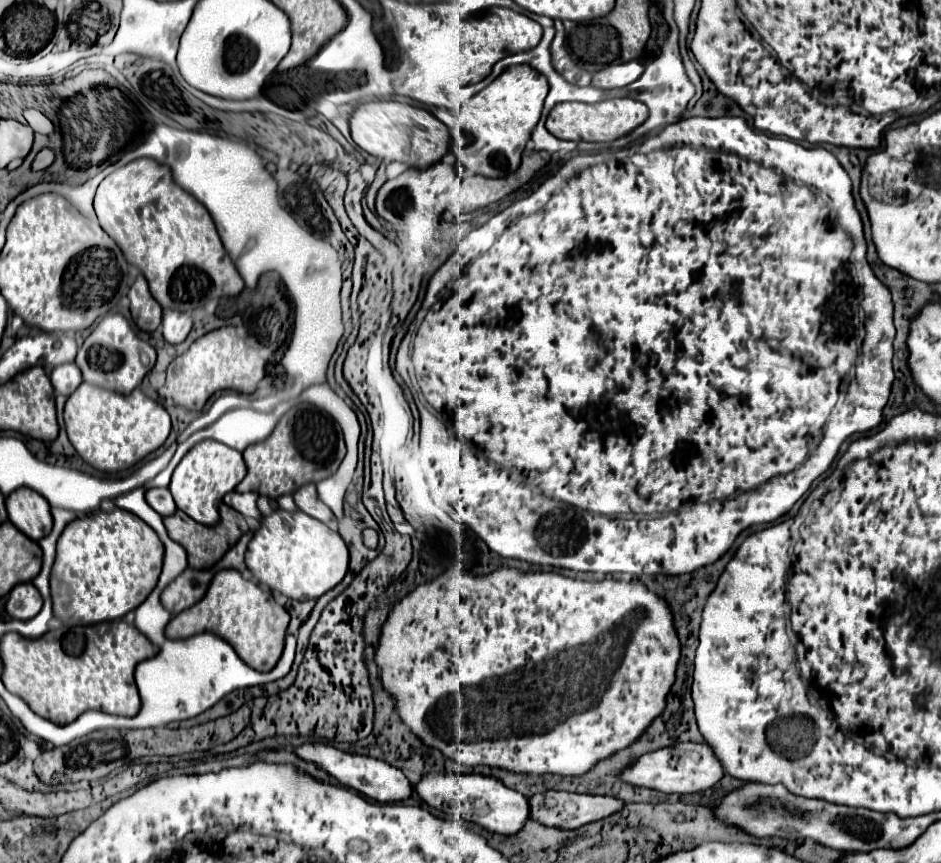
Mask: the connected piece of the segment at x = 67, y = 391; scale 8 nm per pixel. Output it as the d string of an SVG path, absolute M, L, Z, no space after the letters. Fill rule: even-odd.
M63 363L59 367L53 369L51 373L51 383L55 387L57 393L69 397L79 385L81 385L81 371L77 367L77 363Z

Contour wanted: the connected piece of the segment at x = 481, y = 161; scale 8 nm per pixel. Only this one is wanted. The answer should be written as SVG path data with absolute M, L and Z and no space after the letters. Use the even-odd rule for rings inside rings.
M531 65L507 67L495 81L465 101L459 109L457 115L461 125L451 125L453 153L457 161L465 169L483 177L503 177L513 173L519 167L521 153L541 117L547 91L547 79Z

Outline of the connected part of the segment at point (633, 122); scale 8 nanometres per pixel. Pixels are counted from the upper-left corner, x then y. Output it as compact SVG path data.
M629 97L607 99L607 101L601 101L601 103L593 103L593 105L587 105L587 103L559 103L549 113L545 127L551 135L555 135L559 139L613 141L613 139L619 139L619 137L627 135L635 127L639 127L647 117L649 117L649 109L643 103L633 101Z

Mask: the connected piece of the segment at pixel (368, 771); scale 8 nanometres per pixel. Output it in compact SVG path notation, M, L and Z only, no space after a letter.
M303 743L299 747L293 749L293 753L307 761L307 763L313 763L317 765L319 769L323 769L325 773L329 773L331 777L335 777L341 785L347 785L379 803L395 803L395 801L403 801L411 795L411 783L407 781L407 777L397 769L397 767L391 767L379 759L373 759L373 757L365 757L365 755L355 755L355 753L345 753L345 751L339 751L327 743Z

